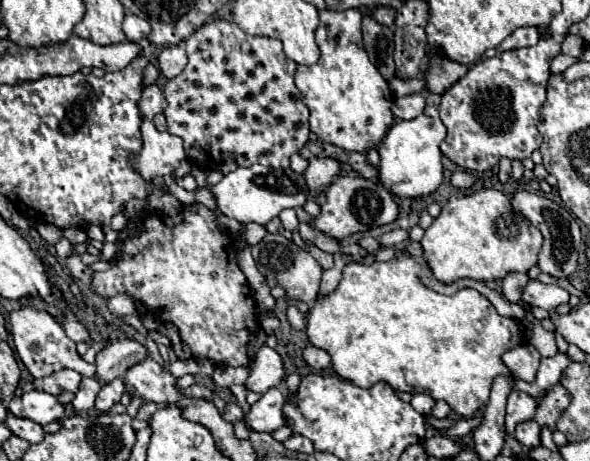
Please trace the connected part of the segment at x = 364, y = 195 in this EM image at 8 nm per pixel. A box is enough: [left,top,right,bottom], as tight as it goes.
[296,176,399,240]

